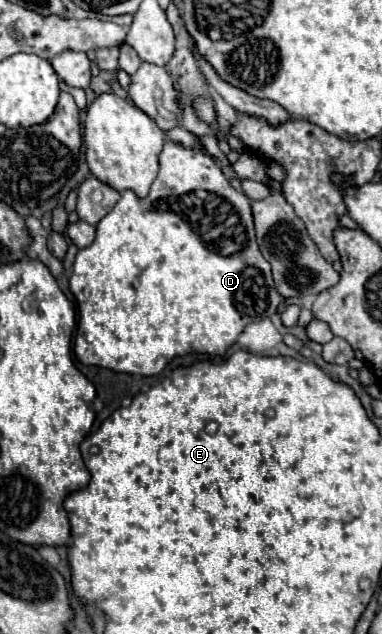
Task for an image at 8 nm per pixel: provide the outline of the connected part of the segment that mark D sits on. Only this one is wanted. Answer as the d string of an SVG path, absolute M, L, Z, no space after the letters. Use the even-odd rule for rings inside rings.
M170 139L166 141L160 153L160 171L158 171L156 181L152 183L148 197L138 199L134 191L124 191L120 201L114 205L114 209L96 225L94 243L78 251L74 267L72 267L70 291L78 303L78 327L76 327L76 339L74 339L74 355L78 357L78 361L84 365L98 365L98 367L106 367L118 373L140 373L146 377L162 373L162 369L174 357L184 357L188 353L222 357L228 351L228 347L236 343L238 335L244 331L248 323L272 317L276 313L278 303L282 301L282 297L278 295L274 287L270 263L262 257L258 243L256 243L250 199L244 193L238 193L236 189L230 187L230 181L224 177L222 169L210 155L206 155L202 149L188 149Z

